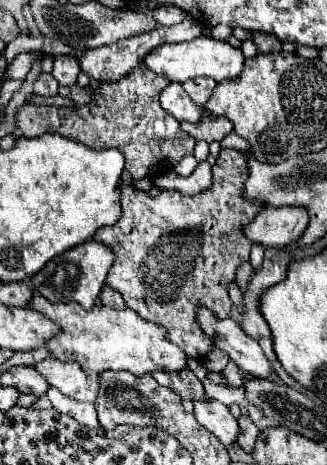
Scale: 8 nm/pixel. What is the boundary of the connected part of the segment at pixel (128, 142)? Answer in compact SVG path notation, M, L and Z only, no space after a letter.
M137 64L127 76L123 76L123 80L101 84L99 96L95 94L95 102L87 104L87 106L75 106L77 110L73 110L73 108L57 108L57 106L25 104L17 114L17 126L19 126L19 130L23 132L25 138L35 138L35 136L41 136L41 134L47 134L47 132L59 132L65 138L71 138L75 142L81 142L81 144L89 146L91 150L117 148L125 156L125 170L129 170L133 180L141 180L145 176L153 176L157 172L171 170L171 168L175 168L175 164L183 156L193 154L195 140L191 136L187 136L179 128L179 122L171 114L167 114L159 104L159 94L163 92L163 88L167 84L171 84L167 78L151 72L145 64Z

